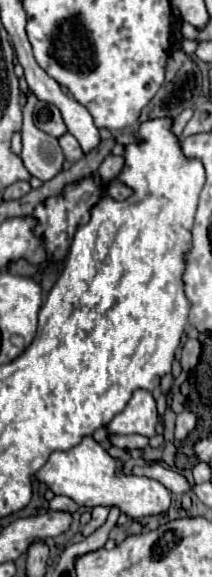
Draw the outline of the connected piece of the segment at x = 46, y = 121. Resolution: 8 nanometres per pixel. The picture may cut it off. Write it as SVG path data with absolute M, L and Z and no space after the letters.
M38 101L34 107L34 125L52 137L62 137L68 129L60 115L60 109L52 103Z

